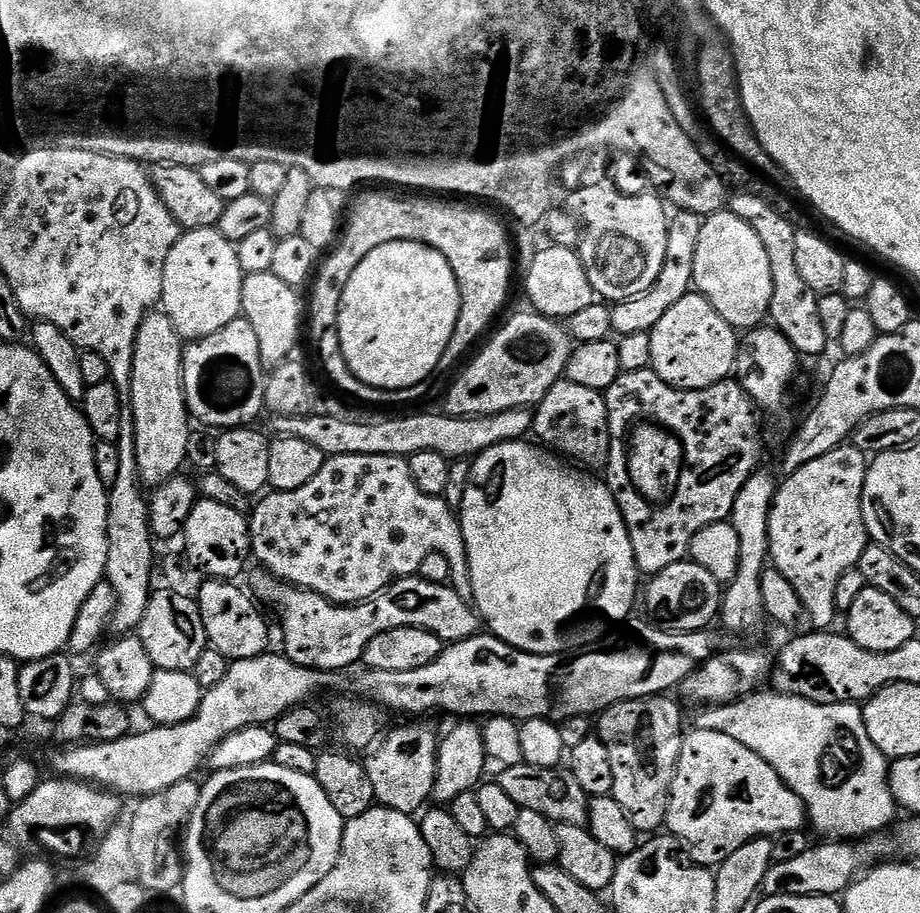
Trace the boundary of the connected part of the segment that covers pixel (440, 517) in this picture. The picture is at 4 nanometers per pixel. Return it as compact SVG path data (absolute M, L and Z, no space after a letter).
M386 454L329 456L322 470L318 470L306 486L285 492L272 490L264 498L250 512L251 555L263 571L295 588L310 590L332 604L362 604L375 598L396 580L417 575L426 554L441 552L446 554L446 562L452 567L450 587L463 601L474 602L470 562L457 513L443 496L431 496L420 489L418 482L414 482L414 474L410 474L405 457Z

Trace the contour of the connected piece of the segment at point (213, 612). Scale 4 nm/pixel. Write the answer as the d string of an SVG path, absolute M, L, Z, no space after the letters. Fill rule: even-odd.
M227 580L203 581L198 603L202 614L202 626L206 626L208 643L218 650L228 661L258 658L269 651L268 624L264 621L261 605L247 591L239 588L239 583Z

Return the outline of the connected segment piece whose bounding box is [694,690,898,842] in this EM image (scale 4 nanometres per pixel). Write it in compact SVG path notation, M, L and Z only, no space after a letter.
M775 690L745 696L732 704L703 709L696 728L730 734L750 746L790 786L808 809L811 831L828 842L855 842L897 823L898 805L888 789L888 757L870 742L858 704L815 704L806 698L782 696Z

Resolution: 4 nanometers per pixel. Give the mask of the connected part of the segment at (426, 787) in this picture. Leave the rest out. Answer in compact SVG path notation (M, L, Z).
M408 722L405 728L394 729L388 737L385 735L379 741L380 749L366 760L370 782L374 785L374 794L383 807L416 814L432 800L436 781L438 735L436 736L430 725L424 723L428 722Z

